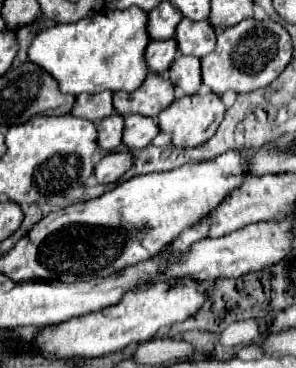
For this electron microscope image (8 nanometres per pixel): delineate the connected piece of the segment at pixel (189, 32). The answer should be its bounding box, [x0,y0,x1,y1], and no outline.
[176,18,216,58]

